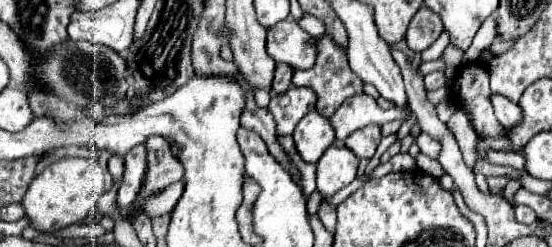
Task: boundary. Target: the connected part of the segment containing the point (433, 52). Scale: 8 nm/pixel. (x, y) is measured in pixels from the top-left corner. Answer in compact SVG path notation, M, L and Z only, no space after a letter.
M444 30L444 32L440 34L438 42L436 42L436 44L432 44L430 48L426 48L426 50L422 52L422 60L424 60L424 62L426 62L426 60L438 60L438 58L442 56L444 48L448 46L448 42L450 42L450 34Z

